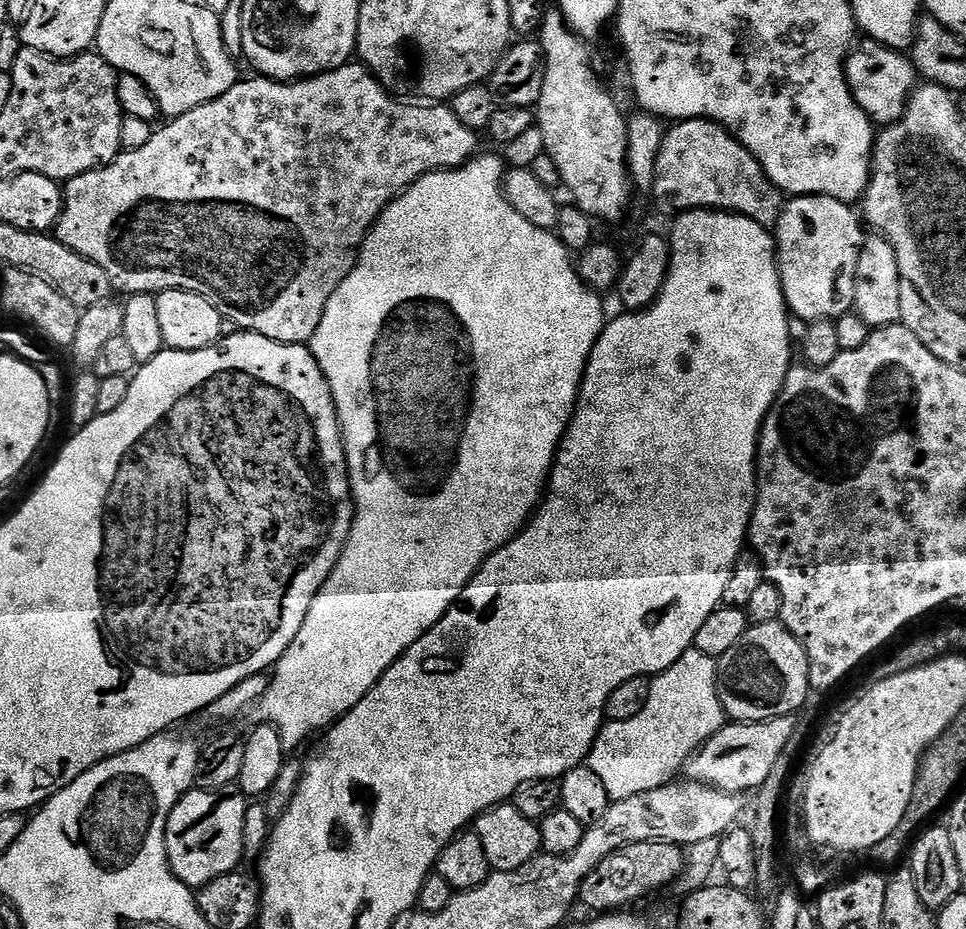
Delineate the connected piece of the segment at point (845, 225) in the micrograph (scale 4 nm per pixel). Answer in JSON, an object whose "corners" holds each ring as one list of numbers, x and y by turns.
{"corners":[[793,196,785,203,780,221,774,226,774,239,784,301,795,319,835,322,855,309,860,247,866,239,863,227,853,205,829,196]]}

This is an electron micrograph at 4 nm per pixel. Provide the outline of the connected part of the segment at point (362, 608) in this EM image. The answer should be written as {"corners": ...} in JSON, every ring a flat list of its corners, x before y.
{"corners":[[477,154,460,168,446,168,426,174,411,184,401,196,391,200,384,207,384,213,376,219,375,224,369,230,364,245,360,247,360,256,356,260,354,270,342,282,342,286,338,286,338,290,334,290,334,294,326,306,326,314,322,314,322,322,318,322,318,330,310,342,314,358,320,369,324,371,324,377,332,391,336,416,340,420,340,435,344,438,344,453,348,459,348,481,352,483,351,501,354,505,354,515,352,529,344,544,342,554,338,558,334,570,328,576,328,581,320,587,318,594,310,602,310,610,306,614,306,622,302,622,302,630,298,630,294,642,290,642,290,646,280,655,280,661,275,664,270,676,268,693,264,695,262,701,262,709,264,708,265,714,268,715,265,716,267,723,276,727,285,749,292,750,292,748,298,747,311,732,318,731,317,733,319,733,321,730,331,728,337,720,341,720,350,710,354,710,354,706,358,706,358,702,362,702,362,698,366,698,366,694,370,694,370,690,382,678,386,669,406,650,410,650,410,646,414,646,414,642,418,642,418,638,425,636,452,609,452,605,460,599,464,587,476,577,476,573,480,571,484,562,490,559,499,548,505,548,518,533,524,531,545,495,546,485,552,474,552,465,556,463,556,452,560,449,562,438,568,432,568,423,571,422,572,415,576,412,576,399,580,396,580,383,584,381,584,371,588,365,588,359,598,338,604,332,606,315,604,316,604,304,600,301,603,299,601,293,589,288,584,283,577,265,574,263,573,253,563,244,555,231,547,232,534,226,534,222,526,222,526,218,522,218,522,214,518,214,518,210,514,210,514,206,510,206,510,202,504,197,502,183,506,164,499,155,496,156]]}

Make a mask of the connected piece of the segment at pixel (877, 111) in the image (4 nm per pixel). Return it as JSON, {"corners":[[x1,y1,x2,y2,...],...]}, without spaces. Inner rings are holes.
{"corners":[[861,39,849,55,846,71,852,96,873,122,887,126,904,117,908,100,918,87,918,73,903,51,888,48,876,40]]}

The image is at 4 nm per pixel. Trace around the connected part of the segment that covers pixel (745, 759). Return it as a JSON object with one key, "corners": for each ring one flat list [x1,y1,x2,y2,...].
{"corners":[[795,715,779,716,773,720,762,722,725,723,723,728,714,734,704,747,688,761,686,776,697,784,708,784,723,792,733,794,755,793,770,778,770,770,774,770,774,762,778,762,778,754,786,750,786,742,794,738,794,730,798,726]]}

